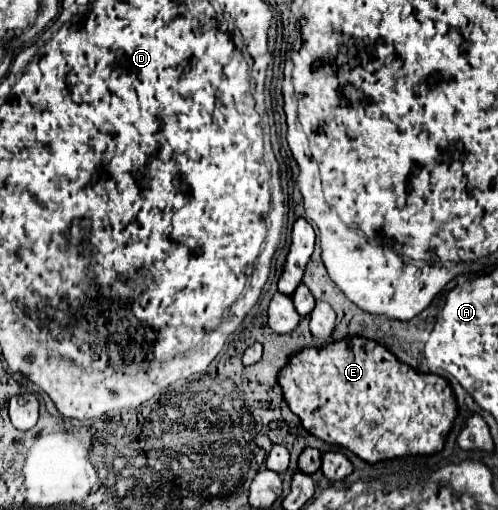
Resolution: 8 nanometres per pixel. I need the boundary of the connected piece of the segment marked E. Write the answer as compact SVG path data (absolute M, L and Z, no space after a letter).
M368 338L332 340L328 346L292 354L292 358L288 358L288 366L284 366L278 374L278 384L286 404L310 434L328 444L348 448L366 462L380 462L410 454L434 454L442 450L444 438L456 418L456 400L446 378L416 372L388 352L386 346Z

